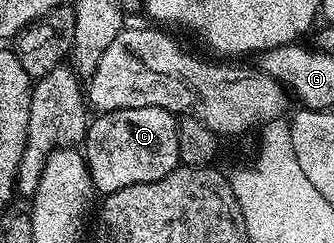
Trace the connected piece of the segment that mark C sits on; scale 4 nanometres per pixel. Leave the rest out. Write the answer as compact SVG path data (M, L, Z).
M125 108L98 115L90 123L85 139L85 157L96 191L106 196L133 184L161 180L179 161L179 124L165 108Z

